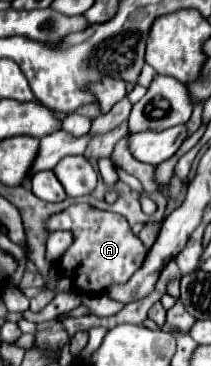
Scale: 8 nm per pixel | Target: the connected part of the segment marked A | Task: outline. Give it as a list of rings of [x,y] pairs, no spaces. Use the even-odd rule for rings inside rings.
[[[76,203],[62,213],[52,215],[52,219],[48,221],[48,229],[68,229],[74,233],[74,243],[60,259],[58,271],[60,275],[70,277],[74,281],[74,289],[80,293],[82,289],[86,293],[102,293],[112,283],[126,283],[130,275],[142,265],[148,253],[148,249],[142,247],[140,239],[132,233],[128,221],[122,215],[96,209],[88,203]]]

